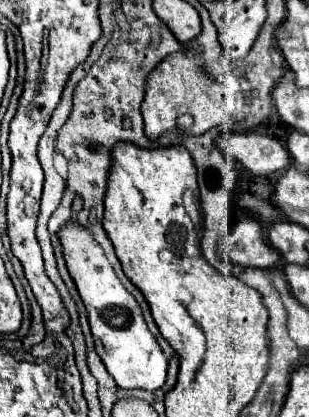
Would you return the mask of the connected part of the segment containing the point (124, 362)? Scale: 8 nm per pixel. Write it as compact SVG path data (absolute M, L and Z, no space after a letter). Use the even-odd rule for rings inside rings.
M68 221L58 231L58 237L62 241L68 273L74 279L76 289L86 305L96 353L104 361L116 385L122 389L146 389L146 391L160 389L166 381L168 359L164 357L154 335L148 331L140 305L116 277L112 265L104 257L104 251L96 243L94 235L82 225Z

